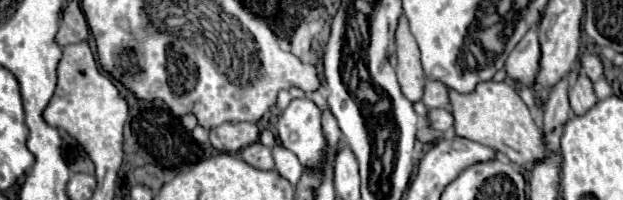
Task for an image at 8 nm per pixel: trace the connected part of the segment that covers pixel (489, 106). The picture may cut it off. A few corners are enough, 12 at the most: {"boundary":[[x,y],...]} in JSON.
{"boundary":[[508,83],[450,91],[458,137],[516,167],[544,161],[544,135]]}

